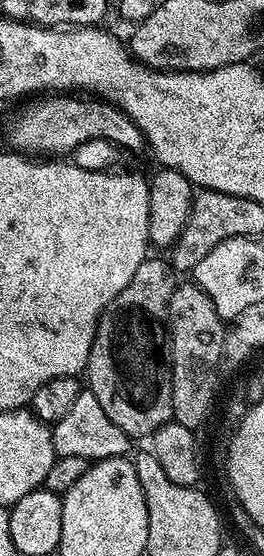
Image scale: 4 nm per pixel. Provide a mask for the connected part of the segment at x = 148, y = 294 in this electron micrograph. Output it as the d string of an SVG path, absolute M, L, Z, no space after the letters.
M146 256L145 261L139 263L135 275L131 275L131 283L127 283L127 287L123 287L123 291L115 295L113 302L102 313L89 352L88 392L93 393L95 399L99 399L111 423L115 423L115 427L119 427L119 431L123 431L131 439L152 438L155 430L173 420L173 366L169 363L167 352L167 318L175 288L173 276L175 270L164 256Z

